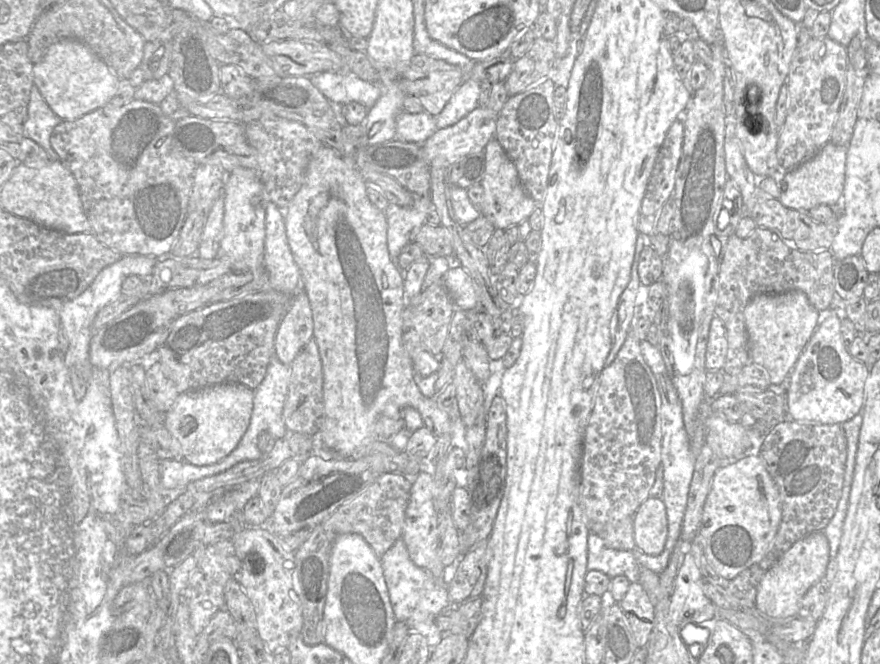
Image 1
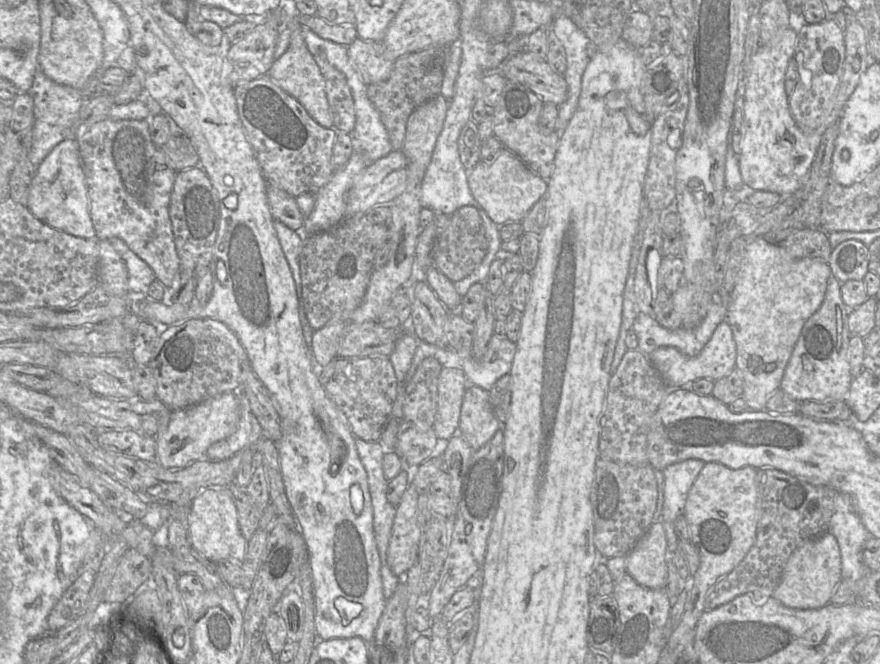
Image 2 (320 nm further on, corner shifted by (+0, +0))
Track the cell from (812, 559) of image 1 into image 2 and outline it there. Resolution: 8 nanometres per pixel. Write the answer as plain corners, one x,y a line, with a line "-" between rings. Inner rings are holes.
831,532
799,545
789,557
772,597
794,609
818,609
830,603
833,592
842,580
841,554

